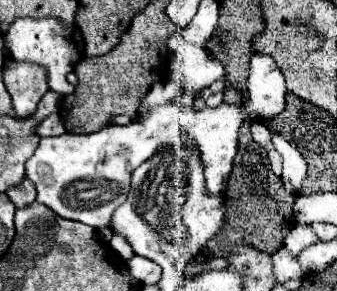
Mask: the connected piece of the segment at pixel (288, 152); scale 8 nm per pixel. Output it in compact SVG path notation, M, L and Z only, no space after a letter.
M272 131L272 143L276 151L284 157L282 181L290 193L296 193L302 179L306 177L306 159L278 131Z

